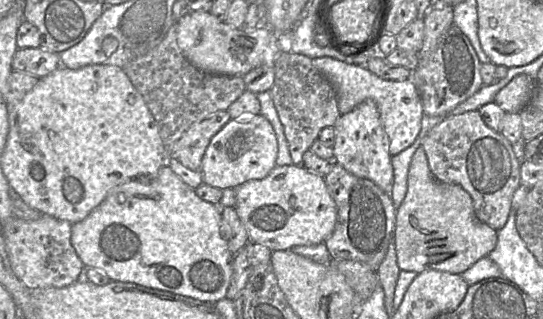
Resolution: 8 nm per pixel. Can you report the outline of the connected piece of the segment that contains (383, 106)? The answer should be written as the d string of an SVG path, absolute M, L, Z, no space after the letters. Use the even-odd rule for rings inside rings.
M332 57L314 58L312 62L333 85L341 114L352 111L367 99L376 103L381 122L390 140L389 153L391 156L395 156L416 141L421 131L423 105L411 78L403 81L382 79L364 65L347 63Z

